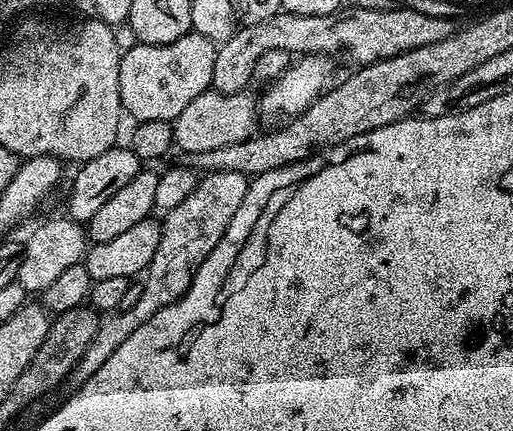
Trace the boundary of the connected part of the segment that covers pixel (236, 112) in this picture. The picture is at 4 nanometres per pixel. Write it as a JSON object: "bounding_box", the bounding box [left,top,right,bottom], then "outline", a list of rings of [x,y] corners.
{"bounding_box":[172,90,260,154],"outline":[[[213,90],[200,94],[200,98],[192,98],[184,110],[172,121],[172,144],[182,154],[203,152],[204,150],[220,150],[220,146],[232,146],[232,142],[244,142],[255,135],[260,121],[260,104],[247,90],[236,94],[224,94]]]}

